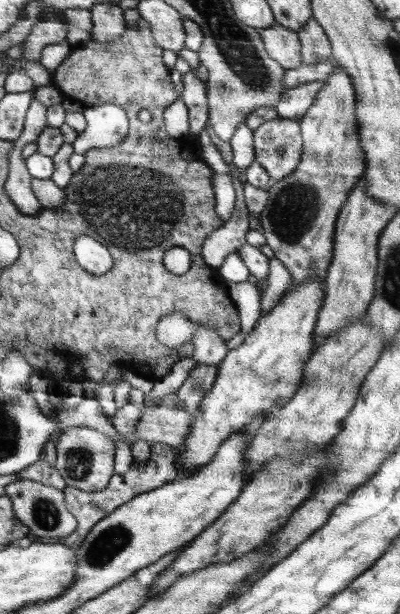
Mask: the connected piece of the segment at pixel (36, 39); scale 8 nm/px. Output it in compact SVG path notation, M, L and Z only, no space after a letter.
M47 18L32 26L31 32L21 43L24 61L39 61L41 51L50 44L66 43L67 27L61 18Z

